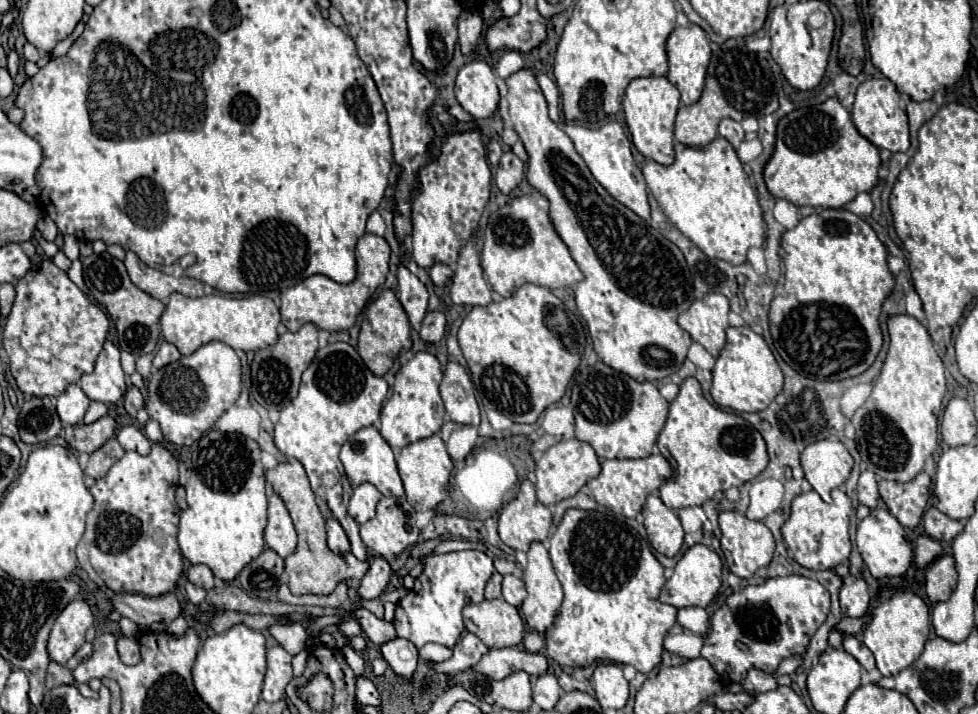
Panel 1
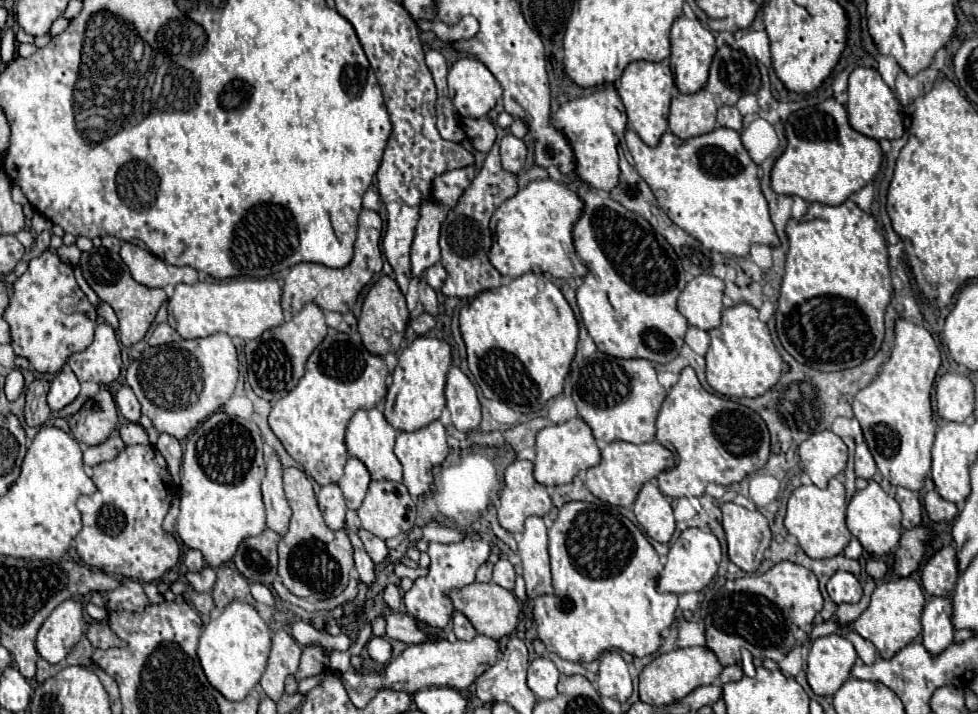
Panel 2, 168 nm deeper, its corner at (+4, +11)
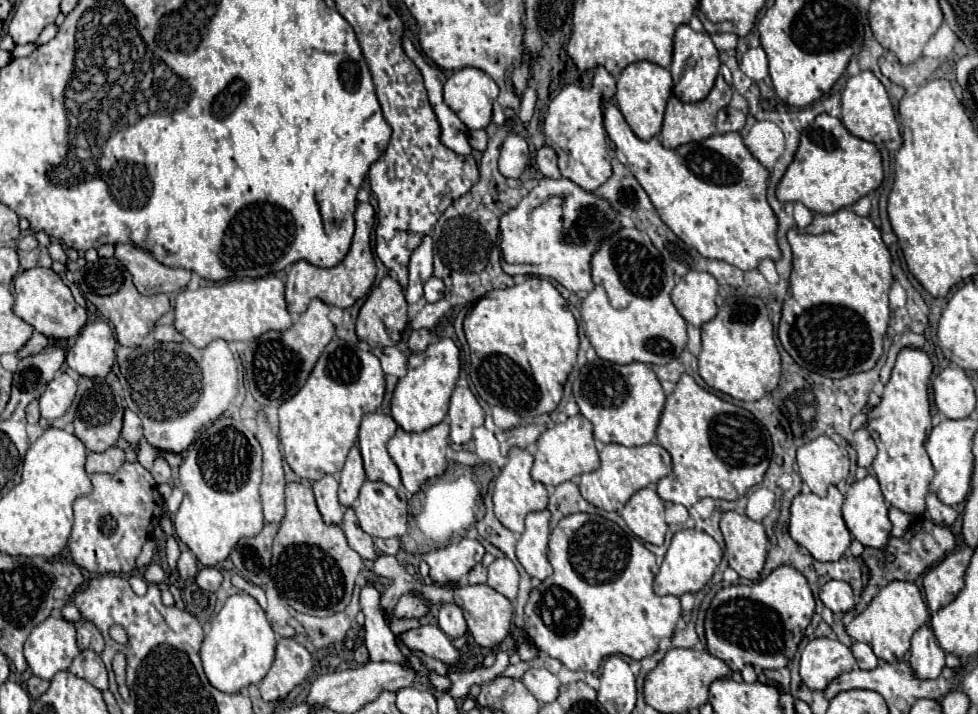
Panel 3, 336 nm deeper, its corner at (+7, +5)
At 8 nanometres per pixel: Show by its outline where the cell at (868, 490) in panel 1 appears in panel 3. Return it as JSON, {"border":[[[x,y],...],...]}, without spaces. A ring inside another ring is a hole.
{"border":[[[864,425],[854,433],[854,449],[858,453],[858,465],[864,469],[870,469],[872,461],[876,457],[876,445]]]}

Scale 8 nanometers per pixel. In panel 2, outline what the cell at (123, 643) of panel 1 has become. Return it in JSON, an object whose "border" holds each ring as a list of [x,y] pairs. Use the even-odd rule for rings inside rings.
{"border":[[[91,623],[87,629],[87,639],[91,641],[93,647],[101,647],[101,649],[109,649],[115,645],[123,647],[123,641],[119,641],[119,637],[115,637],[115,633],[101,623]]]}

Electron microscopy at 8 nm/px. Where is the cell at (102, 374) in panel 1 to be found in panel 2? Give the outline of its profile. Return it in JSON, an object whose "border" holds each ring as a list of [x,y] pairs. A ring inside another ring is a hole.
{"border":[[[99,323],[95,327],[93,343],[69,357],[69,367],[79,381],[111,383],[121,373],[121,347],[115,337],[115,331],[109,323]]]}

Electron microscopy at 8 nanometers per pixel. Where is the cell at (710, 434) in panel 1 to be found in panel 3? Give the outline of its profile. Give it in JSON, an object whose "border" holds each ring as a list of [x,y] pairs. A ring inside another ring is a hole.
{"border":[[[682,375],[672,395],[668,395],[662,415],[660,415],[658,429],[656,429],[656,439],[672,455],[672,465],[674,465],[674,471],[672,471],[674,481],[660,481],[658,495],[664,501],[680,503],[684,507],[692,507],[696,501],[704,497],[728,499],[728,501],[742,497],[752,485],[758,485],[762,481],[770,463],[770,455],[772,455],[770,435],[762,425],[756,425],[750,411],[738,405],[726,403],[714,393],[704,391],[702,387],[698,387],[698,383],[690,375]]]}

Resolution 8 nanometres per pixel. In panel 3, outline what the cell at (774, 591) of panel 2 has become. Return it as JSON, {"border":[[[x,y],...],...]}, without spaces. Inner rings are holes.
{"border":[[[782,565],[774,569],[766,579],[756,581],[752,585],[730,585],[716,593],[712,599],[706,619],[704,619],[704,631],[706,631],[706,647],[708,651],[722,659],[732,671],[742,671],[746,663],[752,663],[758,671],[766,669],[782,669],[788,665],[788,661],[794,657],[798,643],[804,637],[806,627],[810,625],[810,619],[814,615],[814,595],[810,591],[808,581],[800,571],[794,567]]]}

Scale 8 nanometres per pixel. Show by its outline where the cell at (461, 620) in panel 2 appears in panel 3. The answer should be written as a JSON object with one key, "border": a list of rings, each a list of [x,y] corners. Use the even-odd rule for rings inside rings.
{"border":[[[442,605],[438,615],[438,625],[448,637],[462,637],[468,633],[466,621],[458,605]]]}

